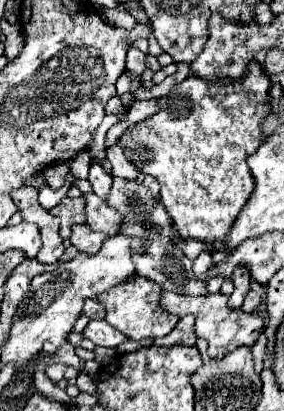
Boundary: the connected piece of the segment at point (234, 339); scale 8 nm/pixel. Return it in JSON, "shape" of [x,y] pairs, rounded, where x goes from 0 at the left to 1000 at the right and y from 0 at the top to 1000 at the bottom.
{"shape":[[[570,708],[570,747],[627,771],[683,766],[690,771],[690,815],[732,835],[732,864],[768,873],[796,859],[838,849],[838,844],[894,844],[908,820],[923,815],[937,781],[901,762],[859,762],[852,752],[810,752],[803,747],[803,718],[754,713],[725,723],[669,723],[669,718],[627,718],[599,708]]]}

